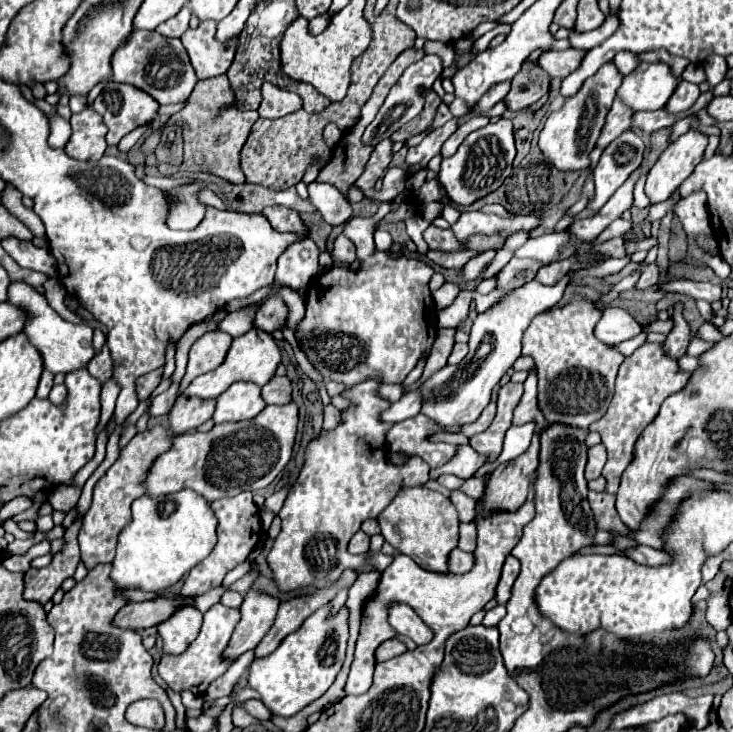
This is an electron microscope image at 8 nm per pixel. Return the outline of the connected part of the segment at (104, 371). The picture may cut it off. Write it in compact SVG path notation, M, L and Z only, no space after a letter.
M106 344L102 346L100 354L94 358L94 362L90 362L88 366L88 372L98 378L100 382L106 382L110 376L112 376L112 358L110 358L110 352L106 348Z

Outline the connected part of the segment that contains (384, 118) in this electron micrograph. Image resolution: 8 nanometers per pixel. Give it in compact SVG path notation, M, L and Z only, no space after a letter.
M426 54L426 58L422 58L420 62L416 64L410 64L406 68L406 72L400 76L400 80L396 82L394 90L390 90L390 94L386 96L380 112L376 114L376 118L370 122L370 126L366 128L364 136L362 136L362 142L368 142L372 146L376 146L378 142L382 142L384 138L390 138L400 126L404 126L406 122L410 122L412 118L416 118L422 108L424 108L424 96L422 96L422 88L430 90L432 84L436 82L436 78L442 74L444 66L442 66L442 60L434 54Z

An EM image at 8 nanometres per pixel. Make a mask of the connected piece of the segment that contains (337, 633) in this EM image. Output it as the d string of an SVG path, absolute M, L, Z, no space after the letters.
M330 604L316 610L304 624L288 634L282 644L270 656L254 660L248 668L248 686L260 692L262 702L276 716L294 716L310 702L318 700L334 682L346 658L348 640L348 608L340 610L338 616L330 616Z

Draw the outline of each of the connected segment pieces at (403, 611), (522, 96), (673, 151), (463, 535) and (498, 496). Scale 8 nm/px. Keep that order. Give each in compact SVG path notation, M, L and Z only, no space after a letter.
M402 604L392 606L388 622L392 624L392 628L398 634L412 638L418 646L428 644L432 640L432 636L434 636L432 630L418 618L418 614L410 606L402 606Z
M526 60L522 70L514 76L508 96L504 98L506 108L512 112L528 108L548 92L548 84L550 76L538 66L538 60Z
M690 130L660 154L658 162L652 166L646 178L644 192L650 198L650 204L658 204L672 198L678 186L702 162L706 146L708 136Z
M460 524L458 548L464 550L464 552L476 550L476 524Z
M534 436L530 448L524 454L520 454L512 462L500 464L494 470L488 482L482 516L494 512L516 512L526 502L532 474L538 468L538 450L540 442L538 436Z

